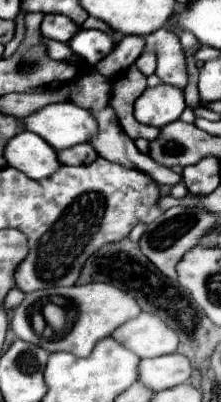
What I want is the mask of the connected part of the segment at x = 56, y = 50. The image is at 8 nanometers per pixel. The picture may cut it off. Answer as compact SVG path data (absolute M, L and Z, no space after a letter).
M41 37L41 39L43 39L43 43L45 43L45 47L47 47L47 55L49 55L51 59L63 61L63 59L67 59L73 53L73 51L69 49L69 45L67 45L67 43L51 41L51 39L47 39L47 37Z

